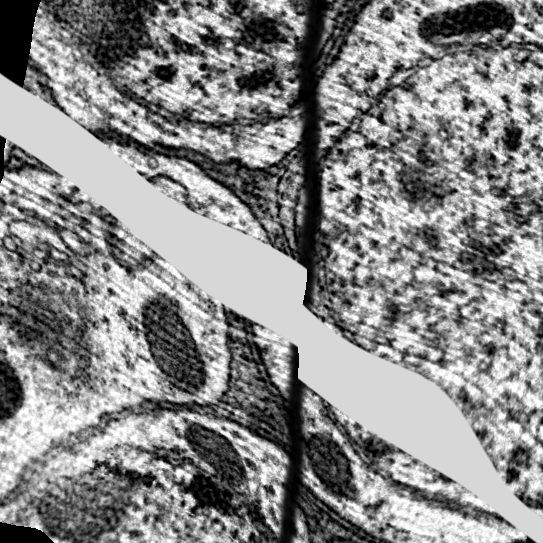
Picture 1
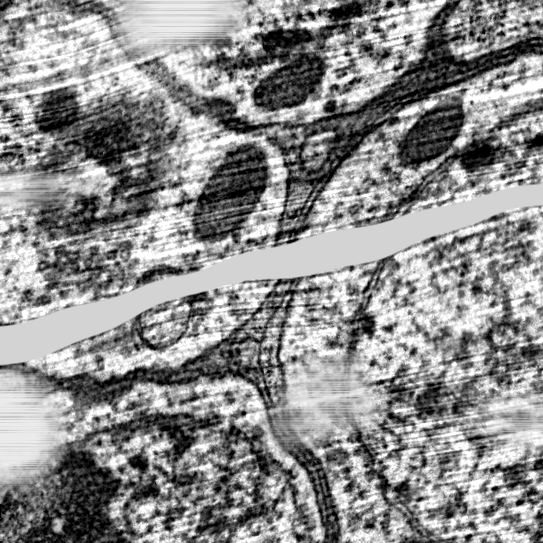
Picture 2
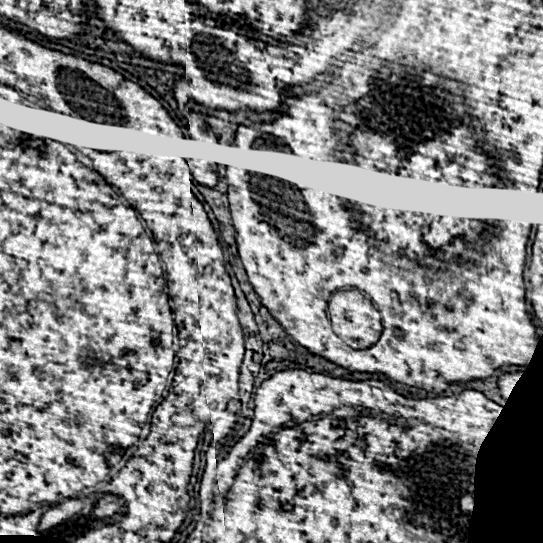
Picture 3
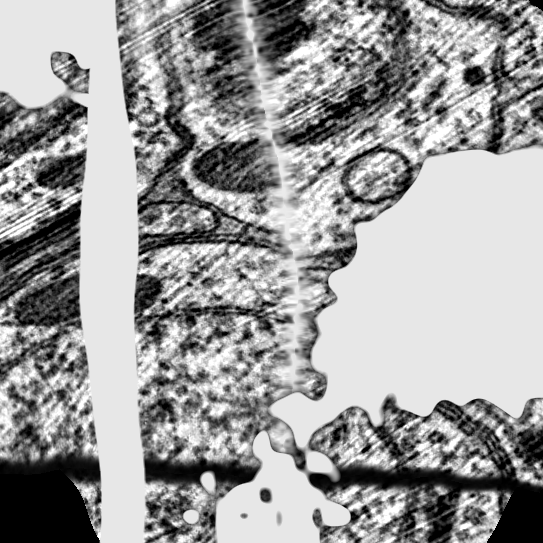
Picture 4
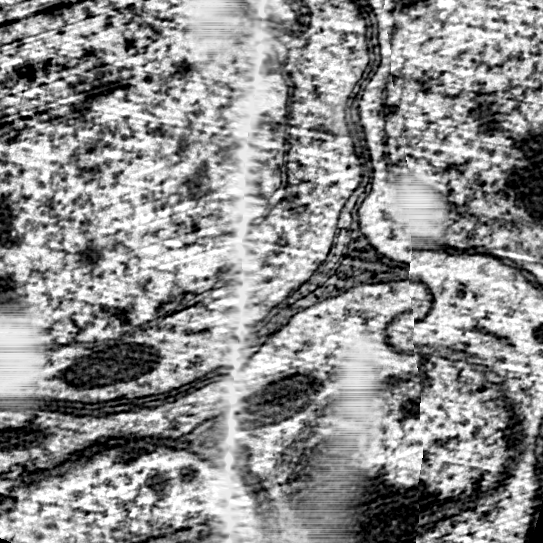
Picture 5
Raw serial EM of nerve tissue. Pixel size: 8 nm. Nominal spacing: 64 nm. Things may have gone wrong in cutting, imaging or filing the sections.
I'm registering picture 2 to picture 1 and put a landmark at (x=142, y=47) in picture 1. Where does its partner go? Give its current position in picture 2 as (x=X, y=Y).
(x=111, y=482)

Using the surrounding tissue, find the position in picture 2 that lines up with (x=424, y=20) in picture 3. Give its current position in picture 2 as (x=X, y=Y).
(x=97, y=42)

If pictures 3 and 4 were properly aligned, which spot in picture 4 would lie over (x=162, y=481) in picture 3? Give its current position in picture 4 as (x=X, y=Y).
(x=446, y=455)

